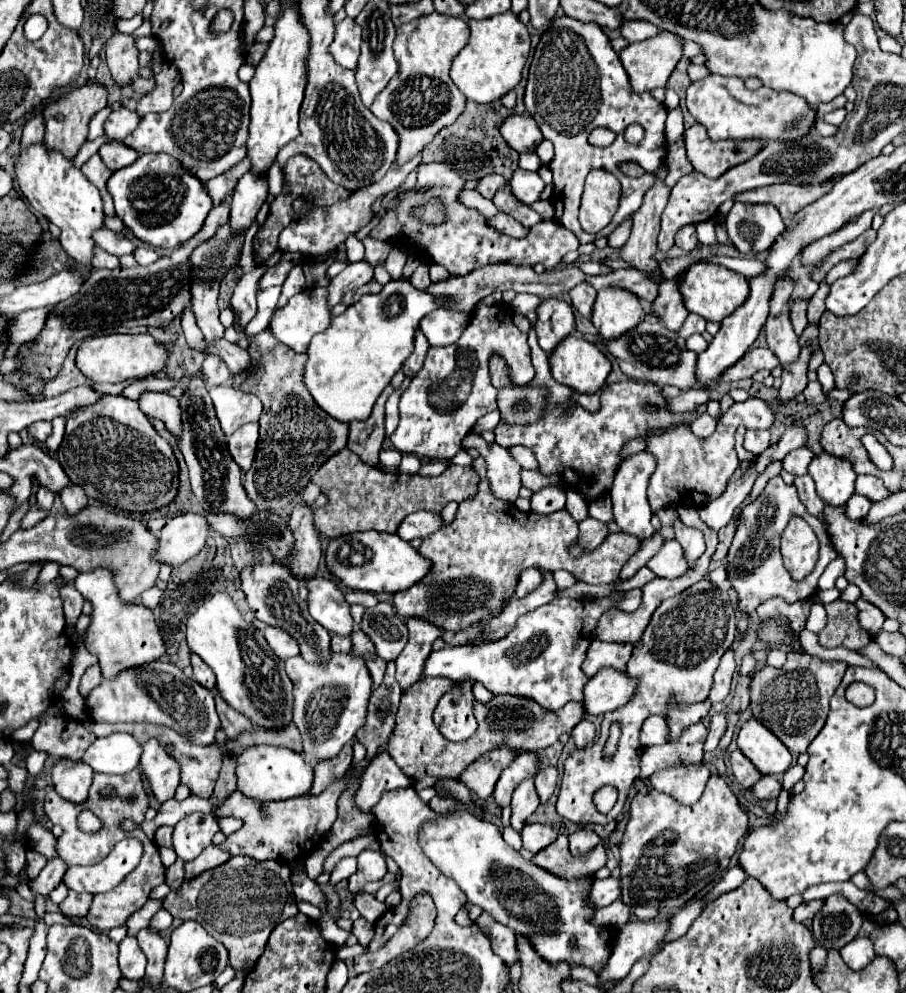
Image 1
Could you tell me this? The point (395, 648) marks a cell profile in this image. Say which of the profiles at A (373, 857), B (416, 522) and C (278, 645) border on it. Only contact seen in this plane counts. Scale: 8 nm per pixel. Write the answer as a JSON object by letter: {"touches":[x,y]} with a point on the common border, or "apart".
{"A":"apart","B":"apart","C":"apart"}

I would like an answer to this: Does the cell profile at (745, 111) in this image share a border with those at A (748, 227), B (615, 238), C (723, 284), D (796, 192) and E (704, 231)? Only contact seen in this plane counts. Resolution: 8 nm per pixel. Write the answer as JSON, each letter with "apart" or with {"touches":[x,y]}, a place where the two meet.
{"A":"apart","B":"apart","C":"apart","D":"apart","E":"apart"}

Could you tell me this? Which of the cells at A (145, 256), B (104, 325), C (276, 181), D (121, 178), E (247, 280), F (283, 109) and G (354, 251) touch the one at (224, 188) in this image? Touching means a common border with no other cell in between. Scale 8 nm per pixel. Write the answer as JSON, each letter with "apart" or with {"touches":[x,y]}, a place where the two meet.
{"A":"apart","B":{"touches":[221,202]},"C":"apart","D":{"touches":[209,194]},"E":"apart","F":{"touches":[250,161]},"G":"apart"}

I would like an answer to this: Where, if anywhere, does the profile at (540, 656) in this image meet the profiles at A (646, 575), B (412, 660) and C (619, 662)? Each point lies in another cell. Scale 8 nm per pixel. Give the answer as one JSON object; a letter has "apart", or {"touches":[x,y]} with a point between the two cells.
{"A":{"touches":[632,588]},"B":{"touches":[424,662]},"C":{"touches":[584,659]}}

